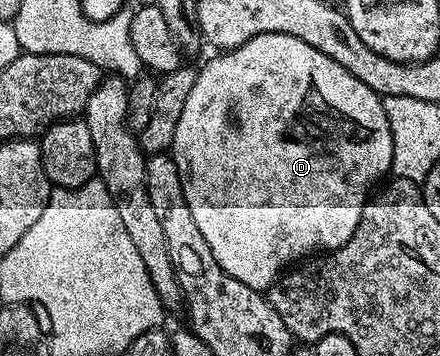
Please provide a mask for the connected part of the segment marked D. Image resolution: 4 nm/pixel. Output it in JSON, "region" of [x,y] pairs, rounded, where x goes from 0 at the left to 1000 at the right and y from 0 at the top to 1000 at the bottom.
{"region":[[[580,101],[561,112],[561,124],[491,157],[495,163],[480,166],[466,188],[448,197],[443,247],[434,247],[434,270],[425,270],[425,292],[416,292],[416,326],[407,326],[407,348],[398,348],[389,430],[407,472],[407,506],[425,584],[434,584],[434,607],[452,652],[461,652],[461,674],[470,674],[470,697],[480,697],[480,719],[489,719],[498,753],[507,753],[516,775],[534,775],[543,798],[561,798],[561,809],[602,820],[650,753],[682,739],[691,713],[711,719],[723,708],[766,702],[789,685],[789,674],[798,674],[807,640],[816,640],[830,570],[843,553],[839,531],[893,475],[889,348],[880,348],[880,315],[864,264],[843,258],[843,247],[834,247],[825,225],[807,225],[807,213],[798,213],[798,202],[789,202],[780,180],[761,180],[752,157],[734,157],[734,146],[707,135],[707,124],[689,124],[689,112],[670,101]]]}

